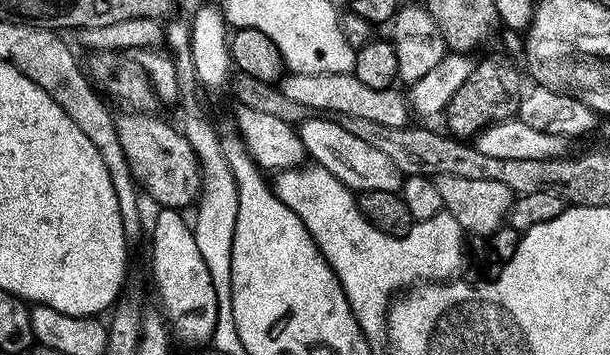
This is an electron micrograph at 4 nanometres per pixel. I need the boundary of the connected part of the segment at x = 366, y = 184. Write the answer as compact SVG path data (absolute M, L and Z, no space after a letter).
M307 116L298 123L297 129L303 147L307 150L307 158L314 165L326 168L337 180L341 180L341 184L345 184L353 192L364 190L396 192L402 187L405 178L393 164L393 160L389 160L385 152L373 148L373 144L365 144L365 140L353 136L353 132L343 127L342 121L332 120L327 116Z

